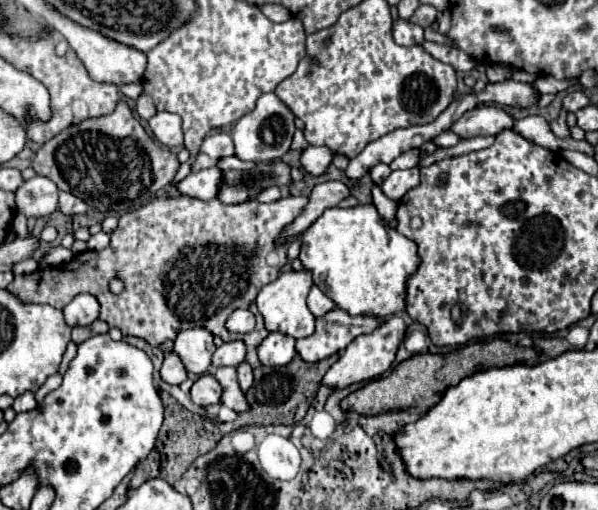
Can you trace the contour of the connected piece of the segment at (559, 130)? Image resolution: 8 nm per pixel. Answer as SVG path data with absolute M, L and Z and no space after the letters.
M561 107L561 113L557 118L557 121L550 122L550 127L552 129L552 132L557 137L560 138L570 137L570 130L566 121L566 117L567 117L567 112L563 107Z

